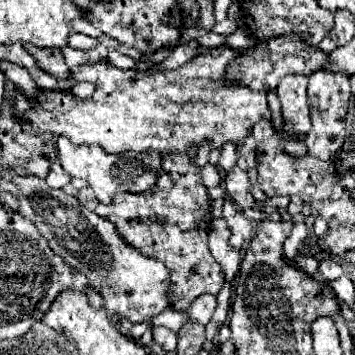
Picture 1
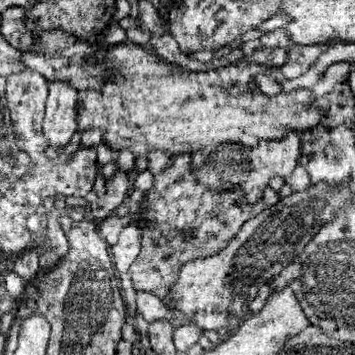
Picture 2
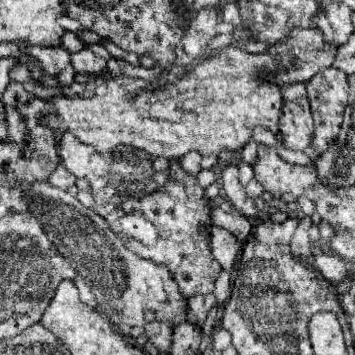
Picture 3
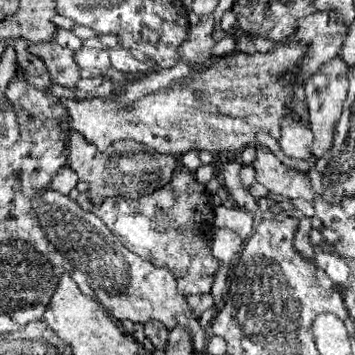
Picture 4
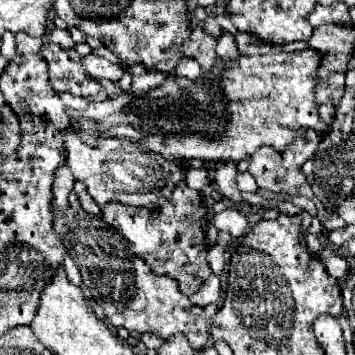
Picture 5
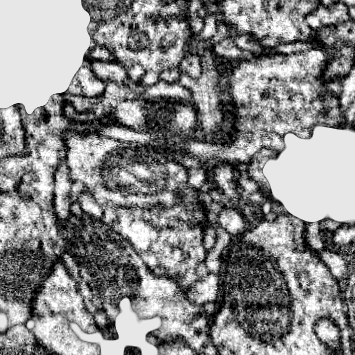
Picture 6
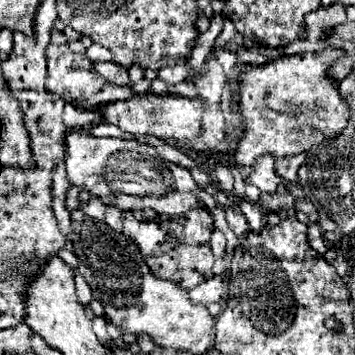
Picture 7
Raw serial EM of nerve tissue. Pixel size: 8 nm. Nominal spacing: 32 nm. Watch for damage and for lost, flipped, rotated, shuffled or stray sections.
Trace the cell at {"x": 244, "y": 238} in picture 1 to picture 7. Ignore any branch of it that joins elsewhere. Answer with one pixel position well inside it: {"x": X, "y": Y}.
{"x": 238, "y": 223}

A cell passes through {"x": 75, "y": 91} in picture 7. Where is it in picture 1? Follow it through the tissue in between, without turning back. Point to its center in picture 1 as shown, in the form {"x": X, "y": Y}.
{"x": 52, "y": 61}

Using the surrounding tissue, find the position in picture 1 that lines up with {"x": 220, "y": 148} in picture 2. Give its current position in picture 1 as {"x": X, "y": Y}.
{"x": 138, "y": 155}

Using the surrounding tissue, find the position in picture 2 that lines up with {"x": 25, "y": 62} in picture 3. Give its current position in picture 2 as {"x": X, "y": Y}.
{"x": 330, "y": 60}

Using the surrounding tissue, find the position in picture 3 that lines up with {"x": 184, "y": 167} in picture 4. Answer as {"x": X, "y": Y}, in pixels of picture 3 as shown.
{"x": 182, "y": 172}

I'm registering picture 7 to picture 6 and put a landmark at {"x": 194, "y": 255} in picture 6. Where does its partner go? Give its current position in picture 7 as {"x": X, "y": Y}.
{"x": 202, "y": 259}

